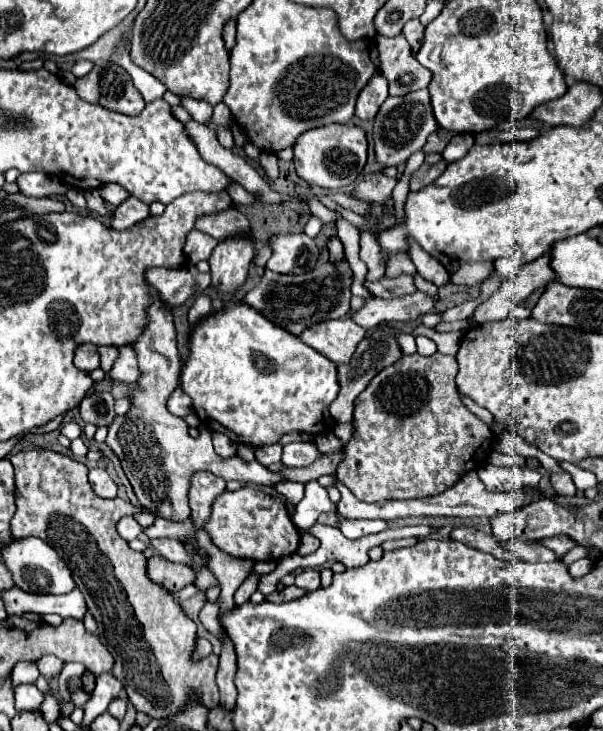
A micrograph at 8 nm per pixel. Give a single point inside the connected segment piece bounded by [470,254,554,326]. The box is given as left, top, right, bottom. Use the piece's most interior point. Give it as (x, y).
(534, 275)

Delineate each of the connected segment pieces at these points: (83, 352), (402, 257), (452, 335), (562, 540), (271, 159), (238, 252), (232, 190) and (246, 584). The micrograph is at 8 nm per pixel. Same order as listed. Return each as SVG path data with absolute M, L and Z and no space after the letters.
M84 344L76 350L74 356L74 364L76 368L84 370L84 372L92 372L96 368L100 368L100 354L98 354L98 346L96 344Z
M396 252L394 256L390 256L388 264L386 264L386 272L388 276L394 276L394 274L414 274L416 268L410 260L410 256L406 252Z
M423 324L416 326L416 330L413 333L420 333L432 338L438 344L438 352L452 354L452 356L456 356L458 346L460 346L460 336L462 336L462 332L444 332L442 334L442 332L436 332L432 328L426 328Z
M554 536L554 538L544 538L542 540L544 542L544 546L548 546L550 550L554 550L556 552L556 558L558 560L562 560L562 556L568 552L568 550L572 550L576 544L568 538L568 536Z
M262 152L259 156L259 164L265 169L272 181L278 177L278 157L276 153Z
M236 236L220 242L208 260L212 288L218 294L234 294L240 290L246 282L252 258L254 244L248 236Z
M232 184L228 190L226 190L234 202L234 206L252 206L254 204L254 198L240 186L240 184Z
M252 574L252 576L248 576L242 584L240 584L240 588L236 590L236 594L234 594L234 602L236 605L242 604L244 600L248 600L254 592L256 592L256 586L258 586L258 578L260 576L256 576L256 574Z

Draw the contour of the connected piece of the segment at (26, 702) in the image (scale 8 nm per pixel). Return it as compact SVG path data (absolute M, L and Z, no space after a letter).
M22 684L16 688L16 710L18 712L32 712L38 710L44 702L44 694L34 684Z

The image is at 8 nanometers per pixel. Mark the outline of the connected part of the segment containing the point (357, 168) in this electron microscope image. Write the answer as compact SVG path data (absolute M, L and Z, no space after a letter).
M332 124L332 126L308 130L296 140L294 164L296 164L298 176L304 182L320 186L320 188L338 190L338 188L346 188L346 186L354 184L358 180L360 172L366 166L366 158L368 158L366 152L368 152L368 142L366 142L366 134L362 128Z

